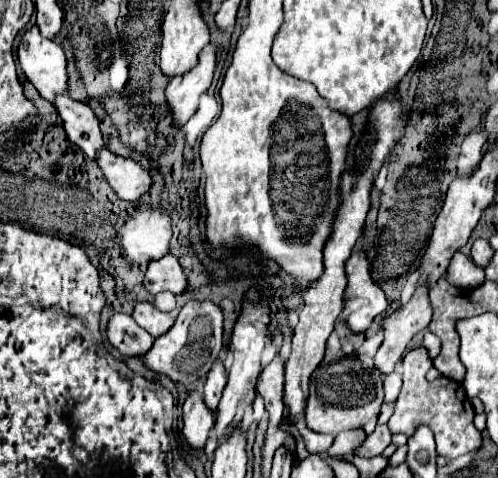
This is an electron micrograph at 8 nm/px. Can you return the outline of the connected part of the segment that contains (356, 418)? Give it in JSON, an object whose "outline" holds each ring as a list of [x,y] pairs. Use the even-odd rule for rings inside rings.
{"outline":[[[350,353],[326,357],[312,375],[310,397],[306,403],[306,425],[316,433],[336,435],[346,429],[362,427],[372,433],[382,403],[382,379],[374,371],[372,359],[366,355]]]}

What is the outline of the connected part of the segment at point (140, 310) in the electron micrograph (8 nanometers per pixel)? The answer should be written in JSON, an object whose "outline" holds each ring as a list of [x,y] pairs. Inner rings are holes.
{"outline":[[[138,303],[134,307],[134,311],[132,311],[132,317],[152,337],[160,337],[160,335],[164,335],[172,327],[172,317],[166,315],[166,313],[162,313],[162,311],[158,311],[150,303]]]}

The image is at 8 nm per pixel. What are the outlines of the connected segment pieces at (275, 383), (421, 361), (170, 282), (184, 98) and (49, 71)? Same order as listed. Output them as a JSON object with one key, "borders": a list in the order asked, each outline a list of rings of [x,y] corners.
{"borders":[[[[276,355],[260,373],[256,383],[256,395],[264,399],[264,405],[268,407],[268,427],[280,427],[282,425],[282,387],[284,387],[284,363]]],[[[418,347],[408,351],[402,357],[402,391],[396,399],[394,413],[388,421],[390,433],[404,433],[412,437],[420,425],[430,427],[436,439],[436,453],[448,461],[452,461],[458,455],[464,455],[468,451],[480,449],[482,435],[474,427],[474,407],[470,399],[466,397],[460,383],[450,379],[438,379],[438,381],[426,381],[426,371],[432,367],[432,359],[428,355],[426,347]]],[[[166,255],[156,261],[152,259],[146,269],[144,289],[152,295],[156,295],[160,291],[182,293],[186,289],[186,275],[182,273],[178,259],[174,255]]],[[[208,45],[200,53],[198,65],[184,77],[176,77],[166,87],[166,101],[172,111],[172,125],[182,129],[186,121],[196,113],[200,95],[208,91],[216,67],[216,47]]],[[[38,25],[28,29],[20,37],[18,61],[26,79],[36,87],[36,91],[52,101],[56,93],[66,91],[66,57],[60,45],[52,39],[40,35]]]]}

